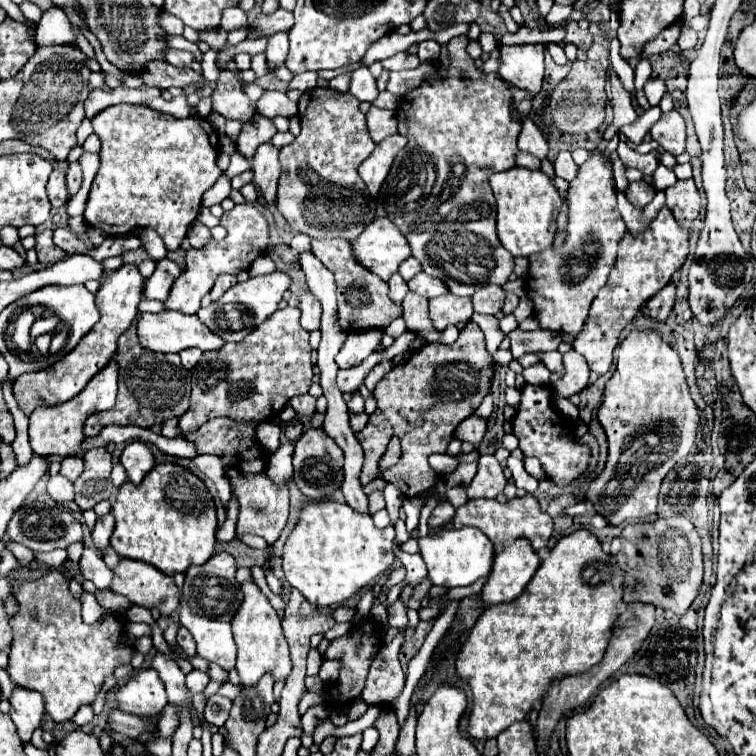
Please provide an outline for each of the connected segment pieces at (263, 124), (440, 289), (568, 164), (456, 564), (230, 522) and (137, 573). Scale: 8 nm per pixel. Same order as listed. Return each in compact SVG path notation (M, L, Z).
M256 112L254 118L244 124L244 128L242 128L240 136L238 136L236 148L238 148L238 152L244 154L246 158L252 158L254 152L256 152L256 148L258 148L260 144L264 144L264 142L270 142L276 132L278 132L278 130L276 130L274 122L272 122L270 118L266 118L266 116L262 116L262 114Z
M418 272L412 280L408 280L408 288L420 296L426 296L426 298L448 294L448 288L444 288L442 280L436 280L424 272Z
M560 152L556 162L554 162L554 168L556 168L556 176L572 182L576 178L576 172L578 172L578 166L574 164L570 152Z
M470 526L460 530L444 528L436 534L420 538L418 546L420 546L420 556L428 568L428 578L432 580L434 586L448 586L448 588L470 586L472 582L476 582L478 578L486 576L492 570L494 546L488 540L488 536L484 536L484 532L480 532L478 528Z
M232 498L230 504L228 504L228 518L226 518L224 526L218 528L218 532L216 532L216 540L218 542L230 542L230 540L234 540L234 536L236 536L236 512L238 512L236 498Z
M120 558L112 572L114 578L108 588L110 592L124 596L138 606L154 606L168 616L176 612L180 604L180 588L174 584L172 576L166 576L154 566L130 558Z

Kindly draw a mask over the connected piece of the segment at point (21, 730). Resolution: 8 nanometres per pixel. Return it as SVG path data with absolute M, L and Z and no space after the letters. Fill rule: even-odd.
M16 686L10 704L10 716L18 728L18 736L24 744L28 744L32 740L32 732L40 726L44 714L44 698L34 690Z

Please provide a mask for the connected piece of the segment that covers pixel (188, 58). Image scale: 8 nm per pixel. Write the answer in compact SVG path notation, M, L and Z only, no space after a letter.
M168 48L166 50L166 62L172 66L190 66L196 58L192 56L192 52L184 52L184 50L174 50Z

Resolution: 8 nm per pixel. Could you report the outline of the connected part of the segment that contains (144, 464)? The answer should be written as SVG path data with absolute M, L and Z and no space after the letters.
M134 440L130 442L122 454L120 454L120 464L124 466L126 474L128 474L128 482L132 484L140 484L142 478L152 470L154 466L154 456L150 452L150 448L140 442L140 440Z

